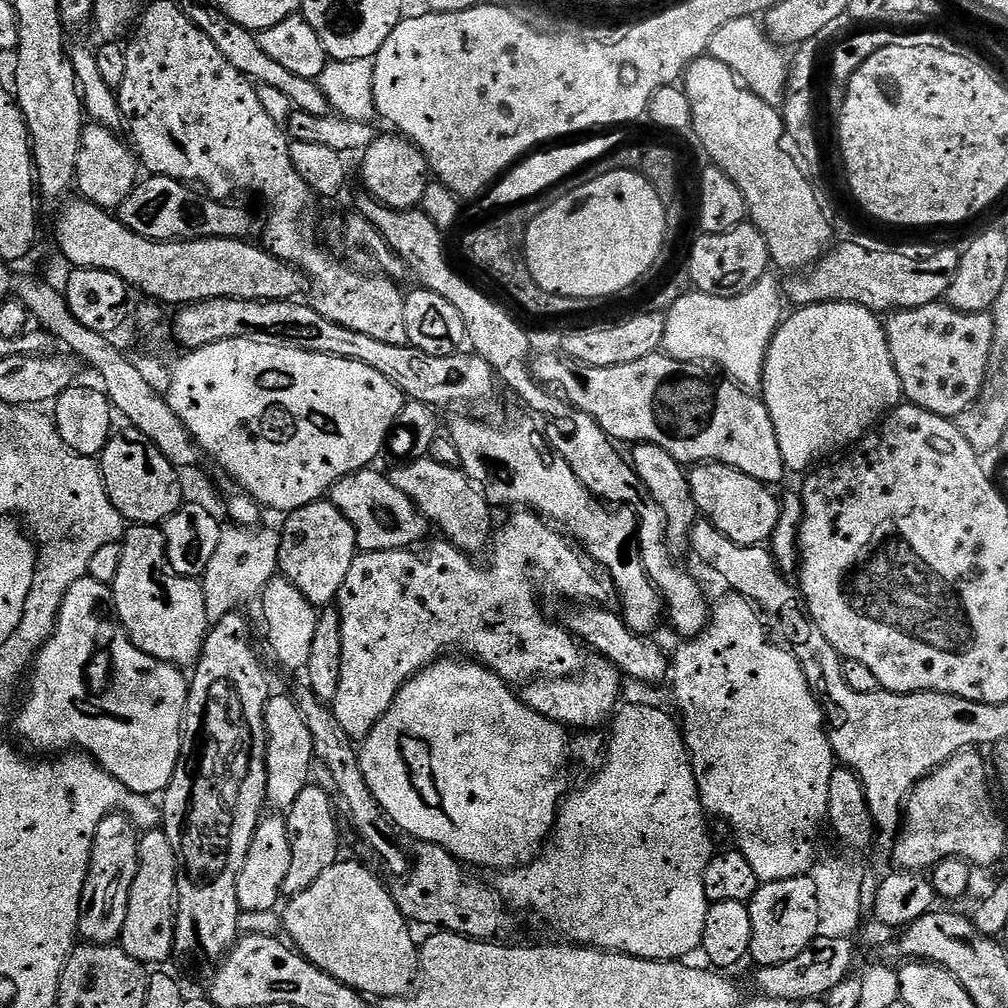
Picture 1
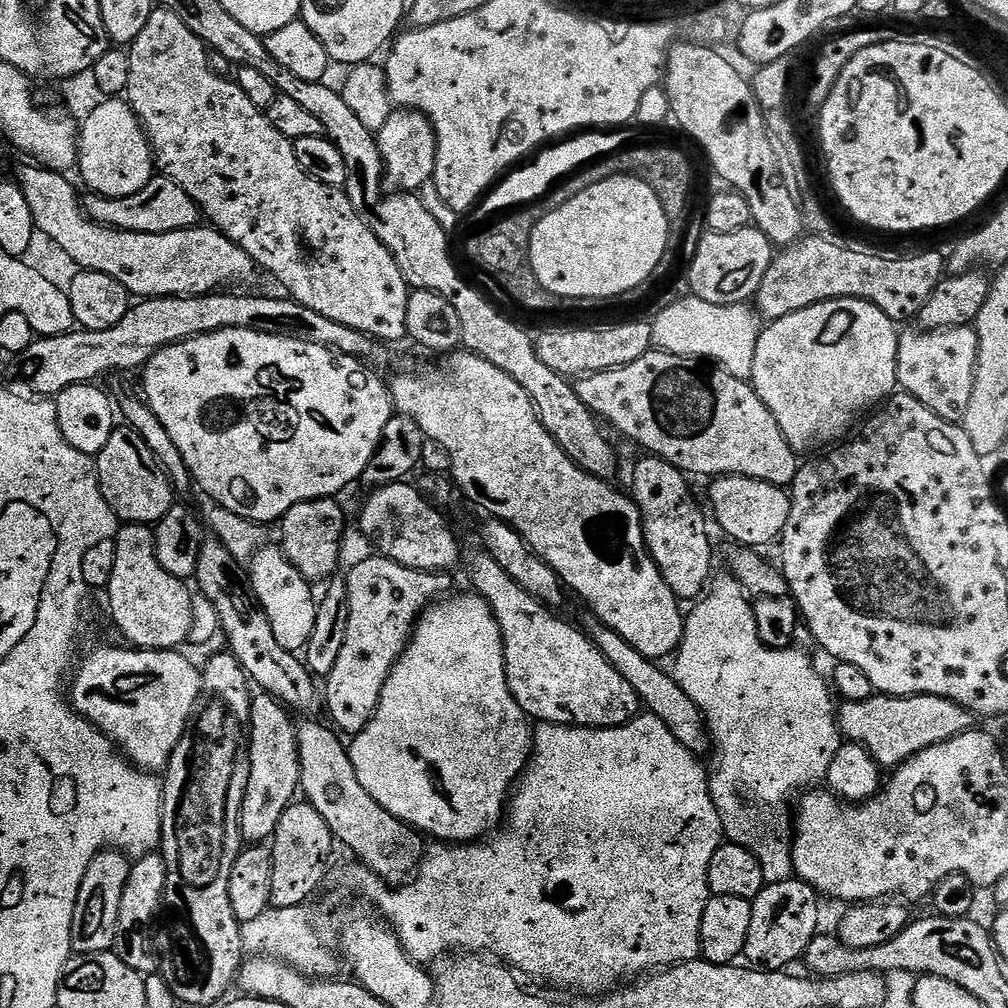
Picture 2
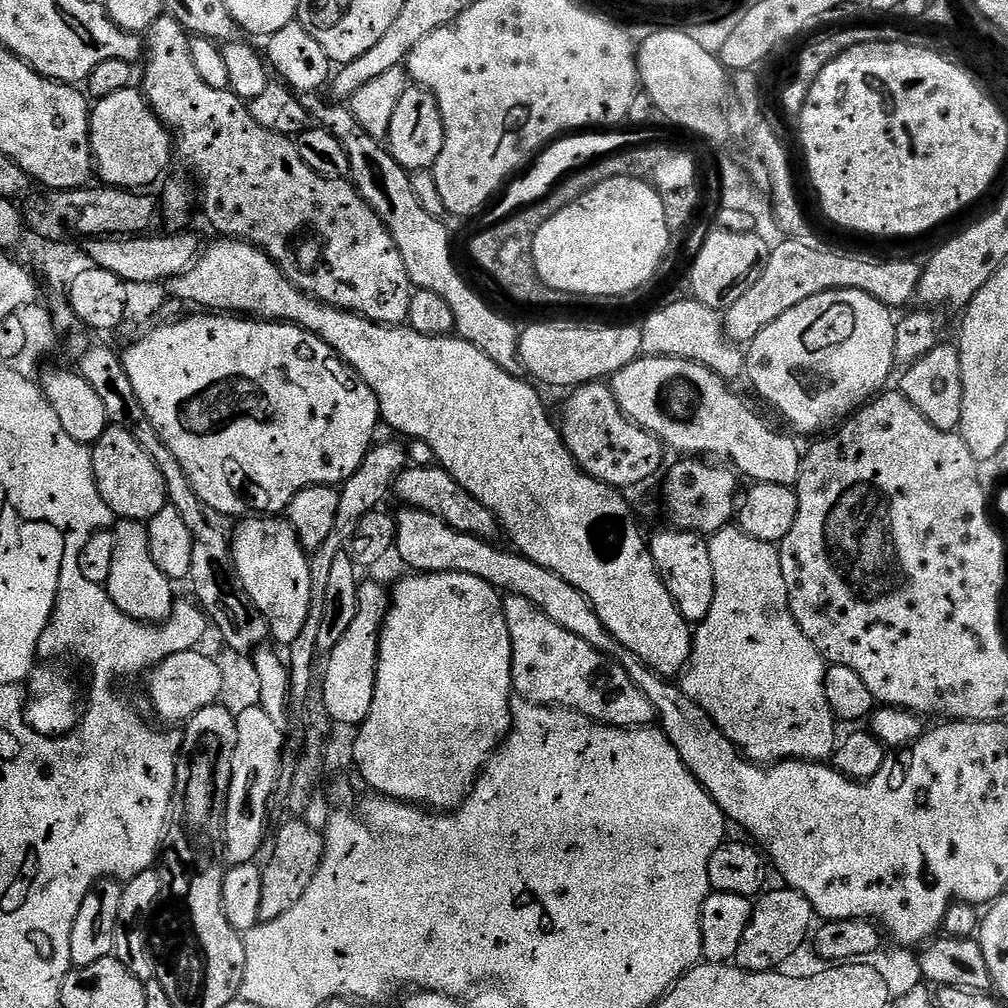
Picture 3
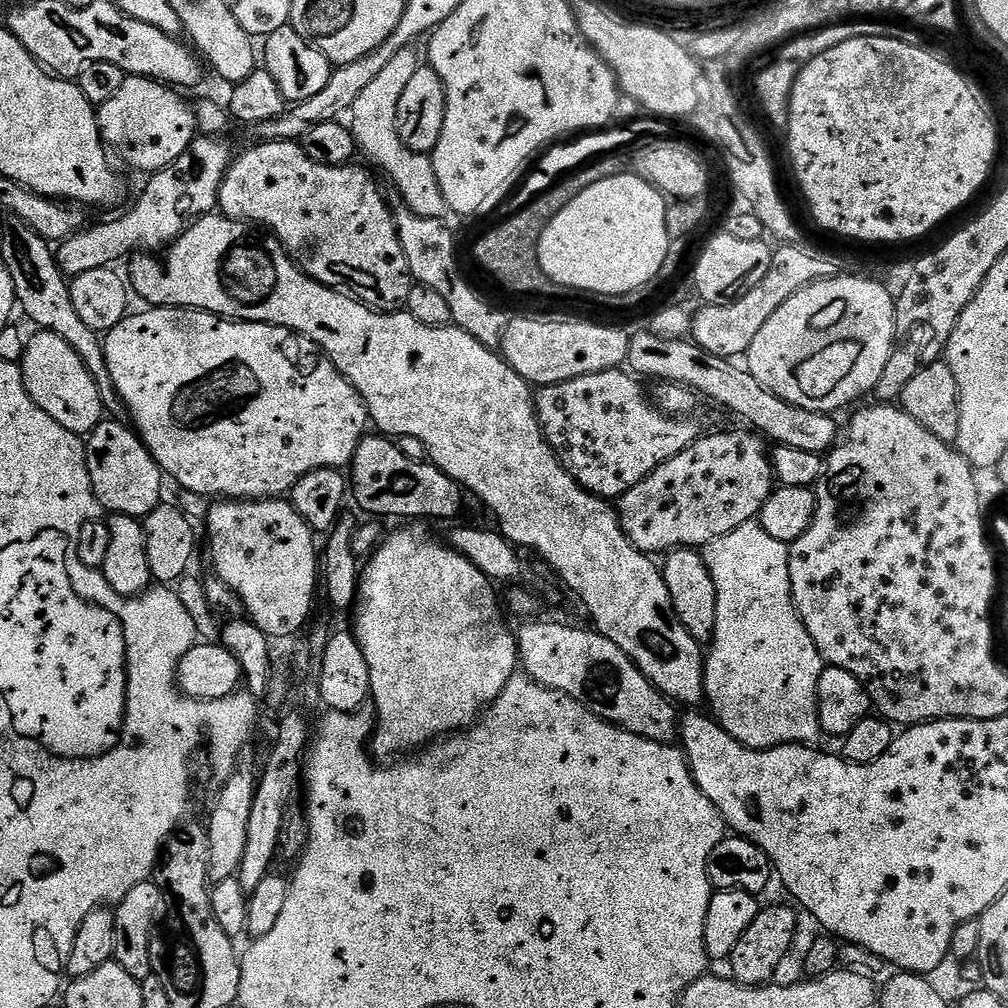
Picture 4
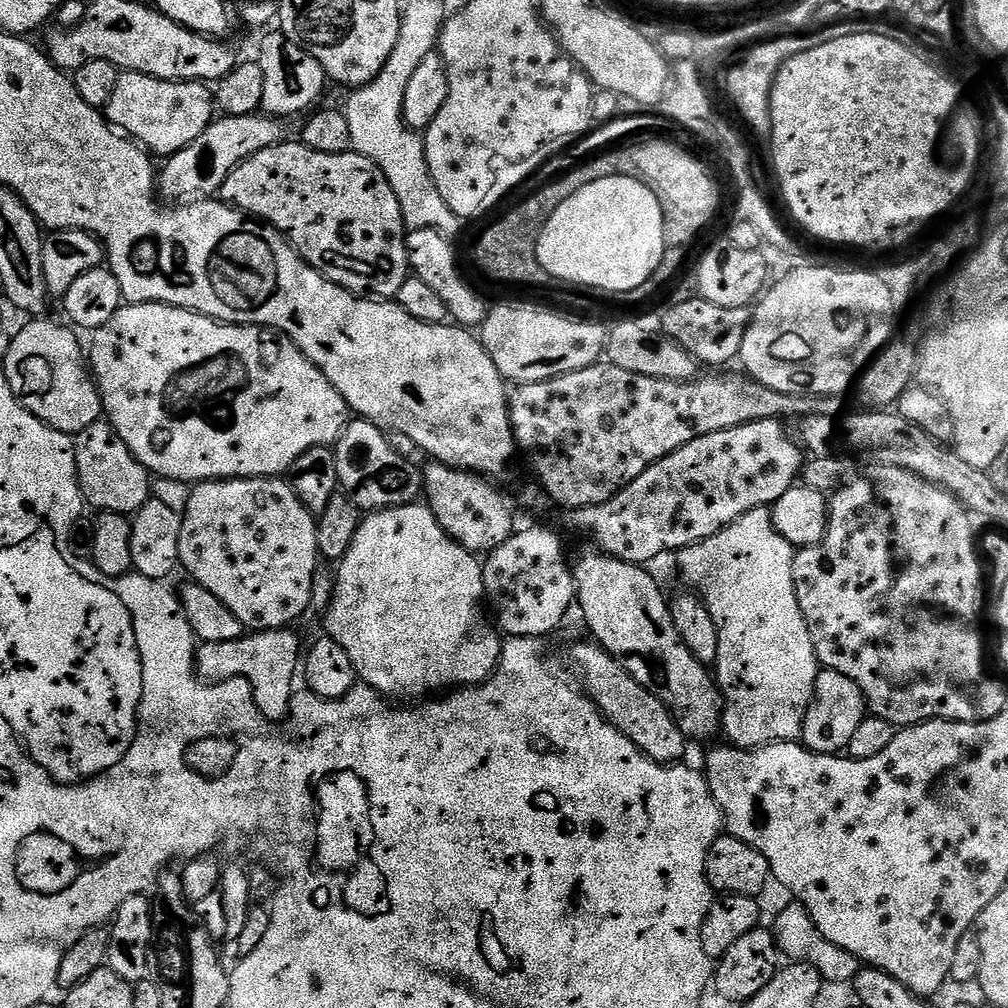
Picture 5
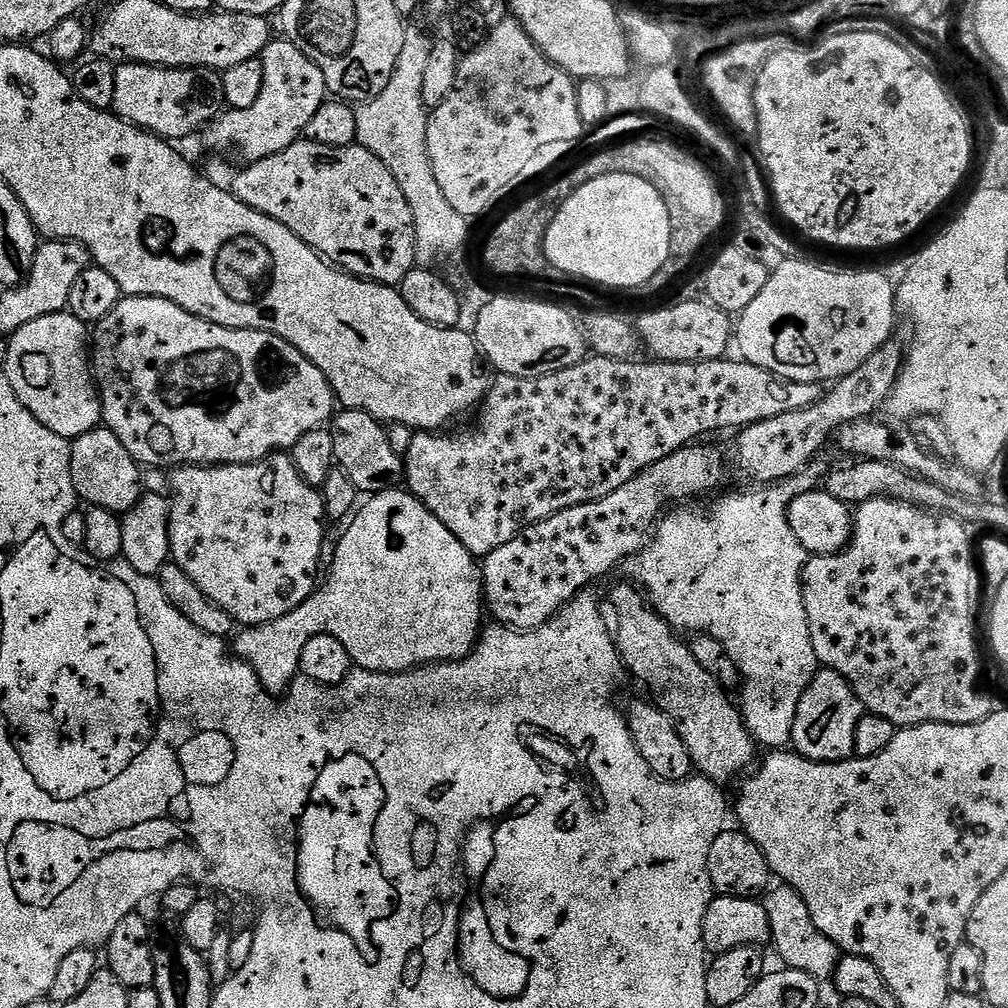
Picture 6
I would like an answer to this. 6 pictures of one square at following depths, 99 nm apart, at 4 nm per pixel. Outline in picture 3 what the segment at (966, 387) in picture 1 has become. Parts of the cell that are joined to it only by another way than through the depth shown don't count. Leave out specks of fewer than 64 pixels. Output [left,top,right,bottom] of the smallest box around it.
[898,342,962,432]

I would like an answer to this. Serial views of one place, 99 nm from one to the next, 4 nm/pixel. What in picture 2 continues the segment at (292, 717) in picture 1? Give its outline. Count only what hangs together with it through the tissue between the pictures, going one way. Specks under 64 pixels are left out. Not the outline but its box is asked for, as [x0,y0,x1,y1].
[240,694,300,846]

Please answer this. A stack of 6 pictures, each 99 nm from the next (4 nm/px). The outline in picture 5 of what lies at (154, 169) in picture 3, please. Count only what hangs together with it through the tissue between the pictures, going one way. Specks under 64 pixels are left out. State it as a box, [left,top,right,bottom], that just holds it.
[106,71,214,158]

